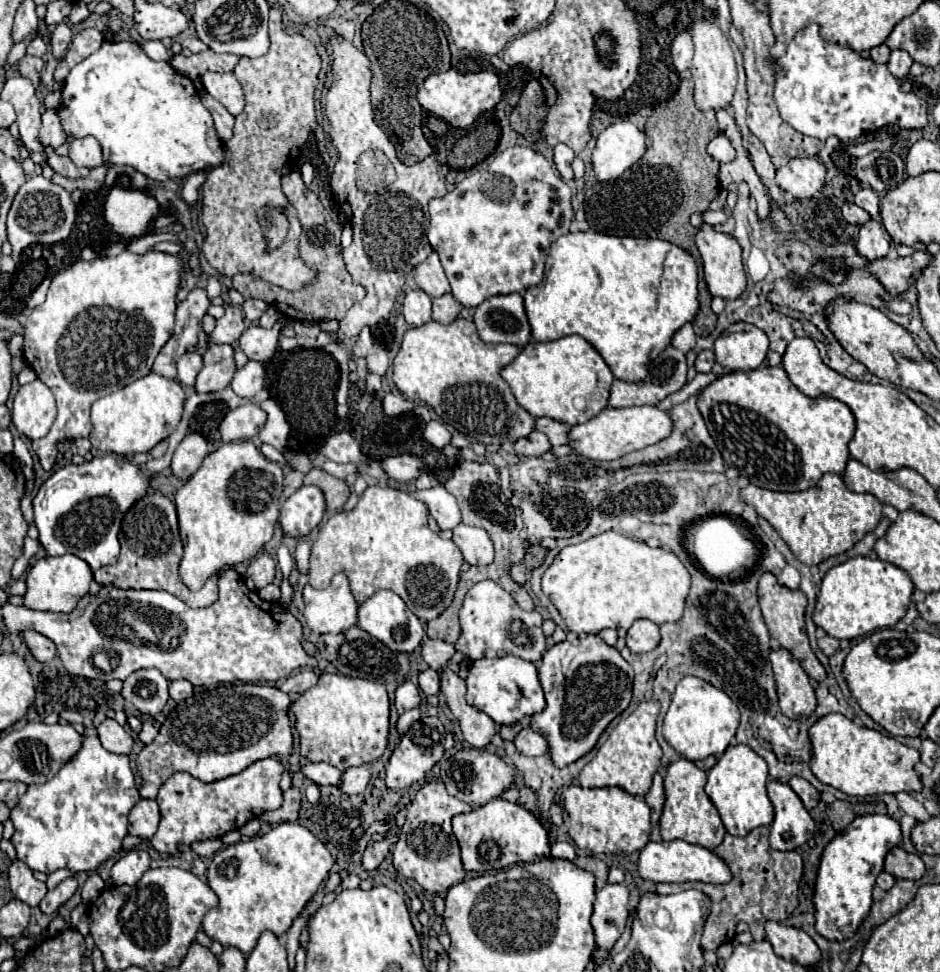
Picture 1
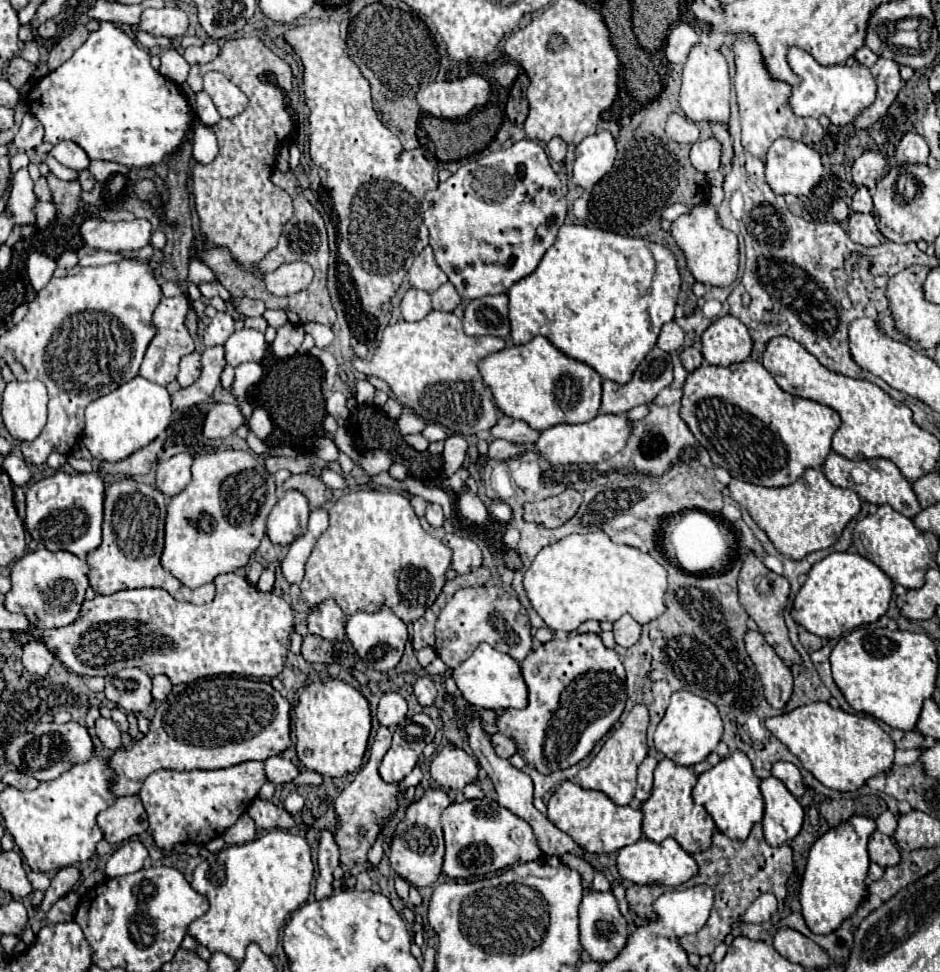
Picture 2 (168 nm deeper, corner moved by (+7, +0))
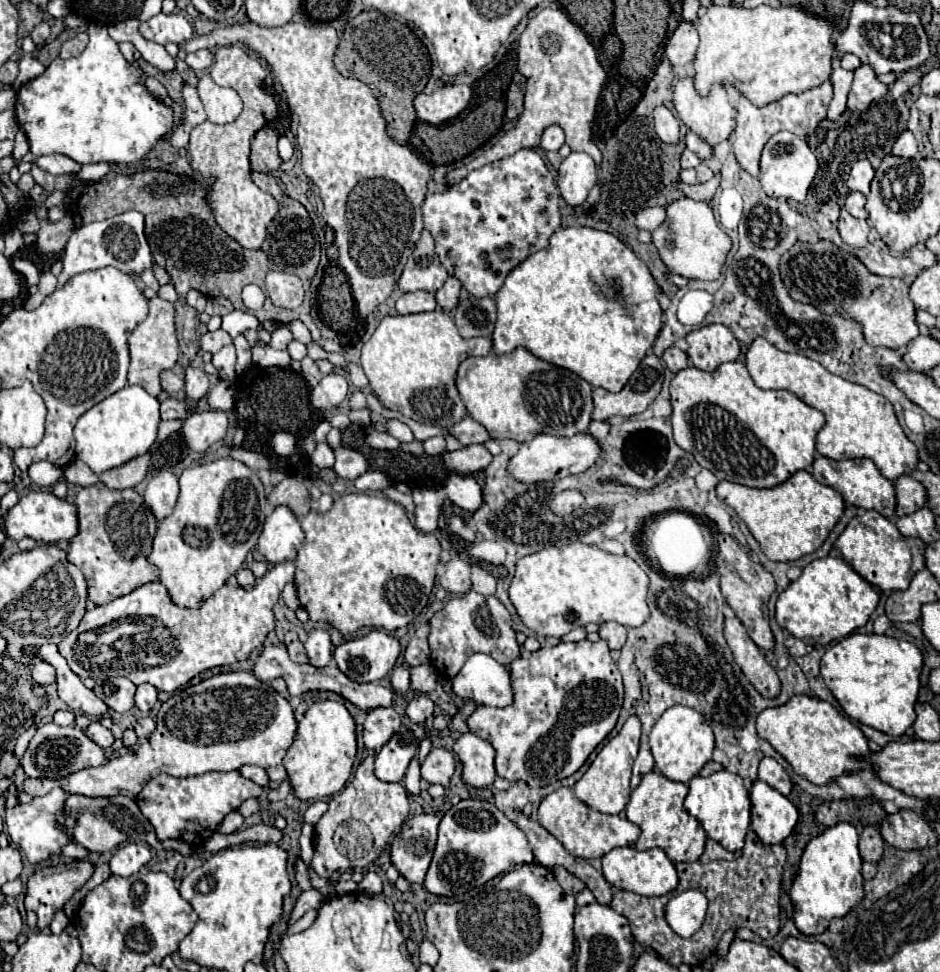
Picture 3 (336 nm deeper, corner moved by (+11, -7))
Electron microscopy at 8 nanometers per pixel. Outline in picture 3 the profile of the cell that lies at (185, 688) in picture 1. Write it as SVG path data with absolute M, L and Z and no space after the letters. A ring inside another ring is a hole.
M149 683L139 685L139 687L137 687L137 693L135 693L135 705L137 705L141 711L149 713L155 703L157 703L157 689L155 689L153 685L149 685Z

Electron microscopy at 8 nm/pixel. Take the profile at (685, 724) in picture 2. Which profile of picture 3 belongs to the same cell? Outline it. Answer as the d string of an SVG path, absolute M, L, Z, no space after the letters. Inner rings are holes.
M673 705L653 725L653 731L649 735L649 745L655 757L657 769L671 781L687 783L711 759L715 739L713 739L711 725L705 721L705 717L699 711L685 705Z

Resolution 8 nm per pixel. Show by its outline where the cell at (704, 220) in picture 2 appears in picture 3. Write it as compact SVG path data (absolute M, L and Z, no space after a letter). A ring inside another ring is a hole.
M687 197L667 205L667 219L653 231L653 245L671 273L683 275L685 279L717 281L731 249L731 237L719 229L707 203Z

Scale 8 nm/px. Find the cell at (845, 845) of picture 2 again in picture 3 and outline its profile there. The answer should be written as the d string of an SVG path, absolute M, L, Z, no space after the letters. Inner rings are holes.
M837 823L823 835L813 837L801 857L799 875L791 887L791 899L795 905L793 921L803 935L819 935L827 929L835 917L845 917L863 899L861 855L857 849L859 833L849 823Z

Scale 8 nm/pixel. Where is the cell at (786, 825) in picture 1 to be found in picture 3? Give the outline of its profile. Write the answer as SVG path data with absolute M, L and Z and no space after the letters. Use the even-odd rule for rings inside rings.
M763 781L753 783L751 805L751 827L765 845L783 843L797 825L799 813L795 805Z

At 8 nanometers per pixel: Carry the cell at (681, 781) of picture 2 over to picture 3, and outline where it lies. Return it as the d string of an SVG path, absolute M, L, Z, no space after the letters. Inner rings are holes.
M651 771L641 779L639 787L631 793L631 801L625 809L627 819L641 827L641 835L635 843L635 847L639 851L659 847L675 863L697 861L701 857L701 853L705 851L707 833L705 833L703 825L693 815L689 815L683 807L687 791L689 789L687 789L685 783L671 781L665 775L661 775L659 771Z

